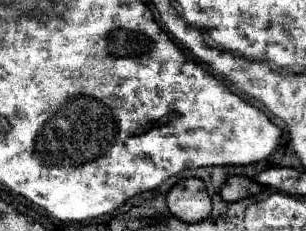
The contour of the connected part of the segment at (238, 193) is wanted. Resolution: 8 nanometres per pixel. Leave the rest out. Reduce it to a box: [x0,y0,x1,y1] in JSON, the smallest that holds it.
[220,176,260,202]

